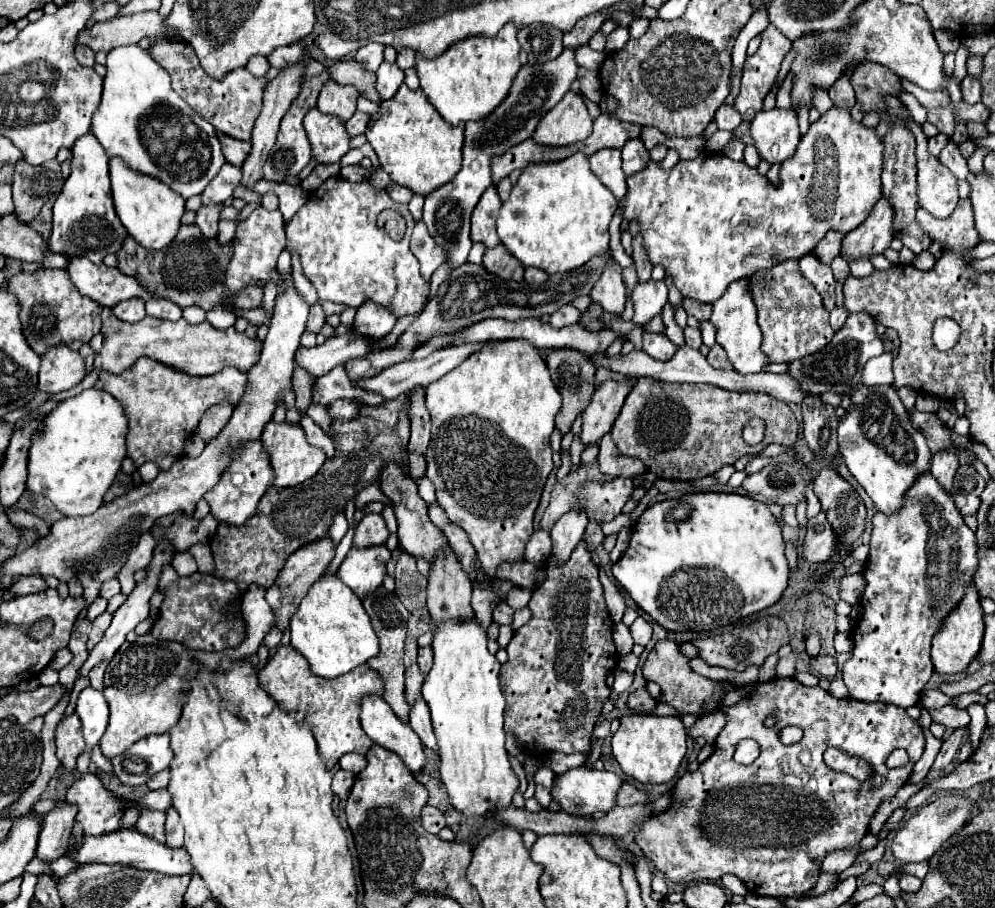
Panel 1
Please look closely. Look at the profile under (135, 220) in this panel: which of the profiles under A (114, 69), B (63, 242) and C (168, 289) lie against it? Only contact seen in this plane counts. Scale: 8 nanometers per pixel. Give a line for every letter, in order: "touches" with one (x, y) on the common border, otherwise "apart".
A: touches (149, 176)
B: touches (113, 200)
C: touches (154, 250)

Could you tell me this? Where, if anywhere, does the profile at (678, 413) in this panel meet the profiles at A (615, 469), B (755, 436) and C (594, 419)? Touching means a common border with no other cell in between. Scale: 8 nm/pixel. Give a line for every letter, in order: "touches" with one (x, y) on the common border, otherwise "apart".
A: touches (625, 454)
B: touches (764, 431)
C: touches (622, 407)

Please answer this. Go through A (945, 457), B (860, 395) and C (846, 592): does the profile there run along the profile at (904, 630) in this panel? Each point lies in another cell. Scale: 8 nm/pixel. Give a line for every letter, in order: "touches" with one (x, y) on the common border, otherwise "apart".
A: touches (939, 482)
B: touches (906, 497)
C: touches (864, 587)

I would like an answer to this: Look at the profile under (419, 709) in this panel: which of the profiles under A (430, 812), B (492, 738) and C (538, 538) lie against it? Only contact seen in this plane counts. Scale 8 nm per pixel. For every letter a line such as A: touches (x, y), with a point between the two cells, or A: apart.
A: apart
B: touches (430, 721)
C: apart

